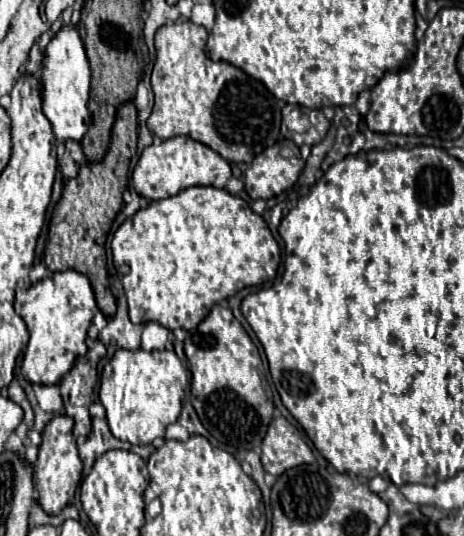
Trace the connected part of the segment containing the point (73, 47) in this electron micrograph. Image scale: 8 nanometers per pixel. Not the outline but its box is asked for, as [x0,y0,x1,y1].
[42,27,90,143]

